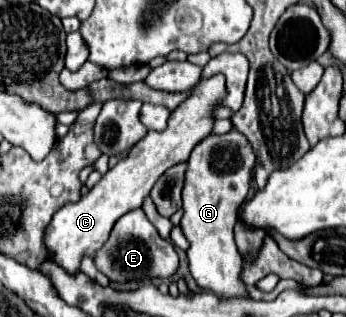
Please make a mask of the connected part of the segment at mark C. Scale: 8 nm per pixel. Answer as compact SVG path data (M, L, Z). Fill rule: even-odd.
M222 74L202 80L196 86L194 94L170 114L168 126L162 132L148 132L138 144L134 144L134 148L130 148L128 156L124 156L96 182L96 186L86 196L82 196L78 202L62 206L54 214L44 234L44 248L48 250L48 260L56 262L68 274L78 274L84 256L94 260L96 252L108 240L116 220L126 212L140 208L156 180L170 166L188 160L192 148L212 132L212 110L220 104L224 96L226 86Z

